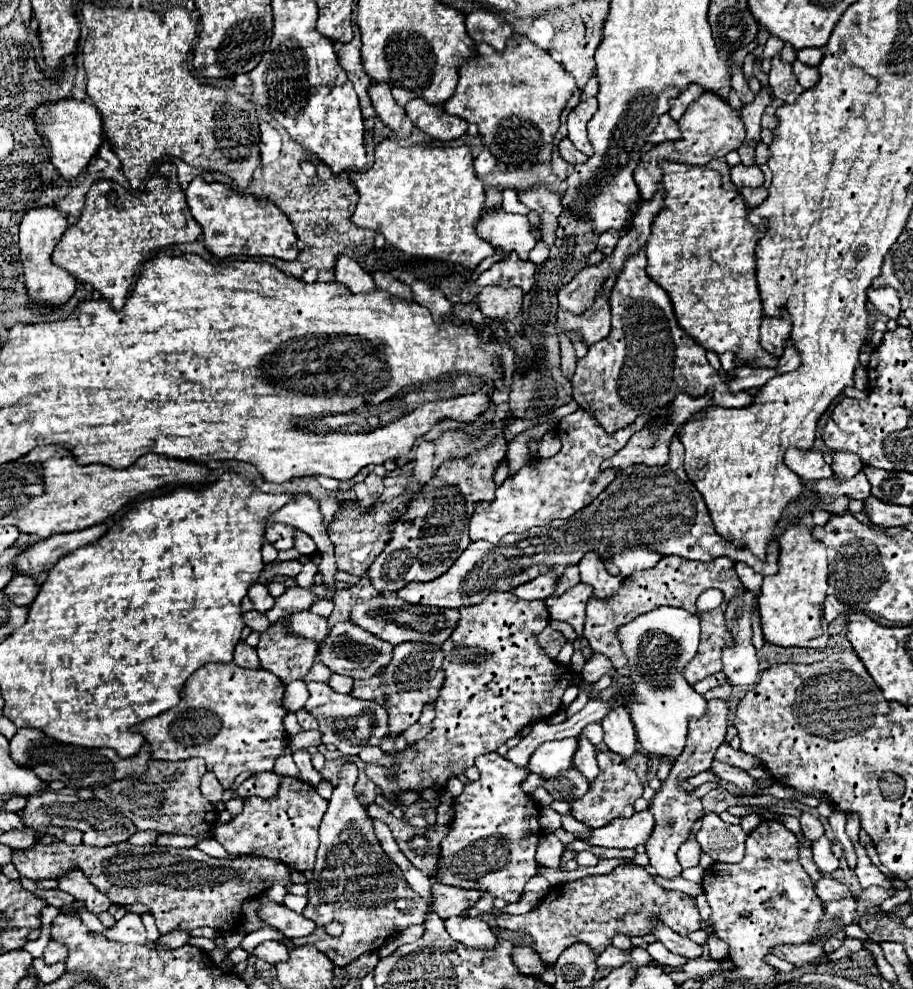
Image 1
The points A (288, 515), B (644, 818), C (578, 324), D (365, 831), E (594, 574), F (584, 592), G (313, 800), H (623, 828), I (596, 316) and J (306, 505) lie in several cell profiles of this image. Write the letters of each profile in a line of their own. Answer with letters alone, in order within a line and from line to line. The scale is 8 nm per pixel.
A J
B H
C I
D
E
F
G

